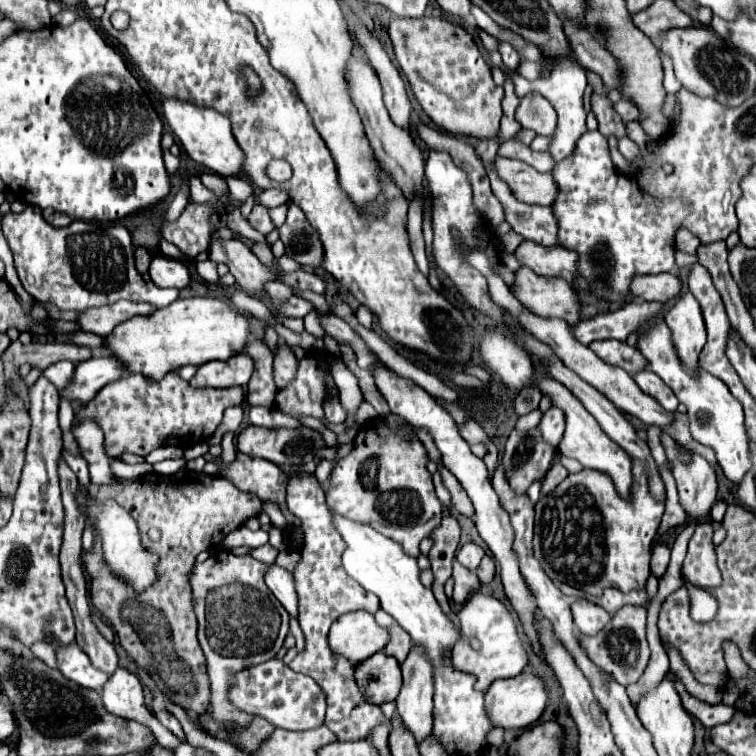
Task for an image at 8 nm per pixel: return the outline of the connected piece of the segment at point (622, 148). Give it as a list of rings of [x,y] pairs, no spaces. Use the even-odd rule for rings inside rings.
[[[625,137],[623,141],[619,141],[619,153],[625,157],[625,159],[635,159],[637,157],[637,153],[639,153],[639,149],[637,149],[637,145],[629,139],[629,137]]]

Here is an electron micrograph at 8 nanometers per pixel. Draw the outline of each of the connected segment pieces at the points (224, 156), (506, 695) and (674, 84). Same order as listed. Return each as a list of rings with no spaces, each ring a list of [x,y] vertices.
[[[163,97],[161,101],[163,117],[171,129],[171,133],[179,139],[181,147],[187,151],[187,155],[203,165],[205,169],[221,175],[221,177],[231,177],[241,173],[241,161],[243,161],[243,151],[239,149],[233,133],[231,133],[231,121],[221,115],[215,109],[207,107],[197,107],[189,101],[181,101],[177,97]]]
[[[529,669],[511,679],[497,679],[485,693],[485,709],[491,717],[491,723],[503,729],[525,729],[533,725],[543,715],[547,703],[549,703],[549,693],[545,679]]]
[[[663,57],[663,69],[665,69],[665,81],[663,81],[663,85],[665,85],[667,93],[675,95],[675,93],[681,89],[681,83],[679,83],[677,77],[673,75],[673,67],[671,67],[671,63],[669,63],[667,57]]]

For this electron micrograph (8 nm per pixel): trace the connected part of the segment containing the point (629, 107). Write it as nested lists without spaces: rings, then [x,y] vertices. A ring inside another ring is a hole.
[[[621,99],[619,103],[613,105],[613,109],[621,115],[621,119],[623,119],[625,123],[629,123],[629,121],[637,121],[637,119],[639,119],[639,111],[637,111],[637,107],[635,107],[629,99]]]

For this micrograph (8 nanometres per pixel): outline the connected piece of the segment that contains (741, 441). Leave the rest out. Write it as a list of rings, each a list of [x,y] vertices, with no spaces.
[[[655,321],[645,331],[641,331],[635,347],[647,359],[647,369],[653,371],[655,375],[659,375],[673,389],[677,399],[687,407],[693,439],[711,447],[717,455],[717,461],[719,461],[725,477],[731,479],[733,483],[739,483],[743,479],[743,475],[747,473],[747,469],[751,467],[751,461],[747,455],[749,441],[747,441],[747,433],[745,433],[745,425],[743,425],[741,403],[737,403],[737,399],[733,399],[733,395],[729,393],[727,385],[721,379],[709,375],[703,367],[697,367],[695,373],[685,371],[681,357],[675,351],[671,331],[663,321]]]

